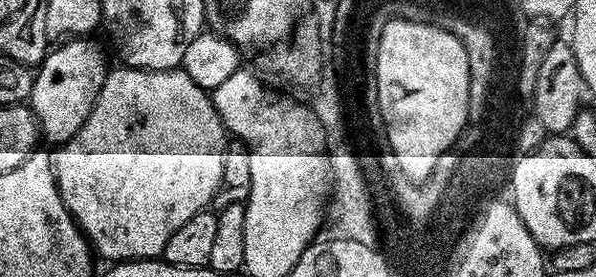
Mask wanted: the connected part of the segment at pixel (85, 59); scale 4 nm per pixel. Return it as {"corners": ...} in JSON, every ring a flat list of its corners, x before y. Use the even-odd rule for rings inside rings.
{"corners":[[71,37,51,46,47,50,46,60,34,71,28,106,45,142,47,139,53,145,61,145,80,133,84,121,88,121,96,105,96,97,100,97,108,64,105,53,94,47,92,40,90,37]]}

